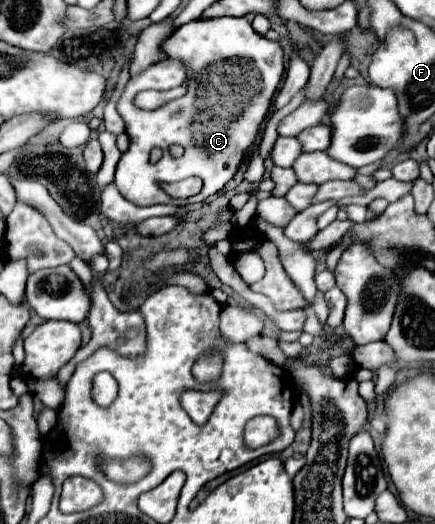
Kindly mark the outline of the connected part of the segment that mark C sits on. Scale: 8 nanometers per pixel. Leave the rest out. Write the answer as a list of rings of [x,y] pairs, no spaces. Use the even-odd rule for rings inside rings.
[[[226,16],[226,18],[210,18],[210,20],[202,20],[202,18],[200,18],[200,20],[194,20],[194,22],[188,22],[188,24],[184,24],[184,26],[180,26],[178,30],[174,30],[174,34],[172,34],[172,36],[170,36],[168,40],[164,40],[164,52],[168,54],[168,60],[164,60],[164,62],[156,62],[156,64],[152,64],[150,68],[146,68],[146,70],[144,70],[144,72],[140,74],[140,76],[136,76],[136,78],[132,78],[132,80],[128,80],[128,84],[126,84],[126,88],[124,88],[124,92],[122,92],[122,98],[118,100],[118,112],[120,112],[120,116],[124,118],[124,124],[126,124],[126,134],[130,136],[130,148],[128,148],[128,152],[126,152],[126,154],[122,154],[122,158],[120,158],[120,162],[118,162],[118,166],[116,166],[116,178],[114,178],[114,184],[118,186],[118,190],[120,190],[120,194],[122,194],[122,196],[124,196],[124,198],[126,198],[128,202],[132,202],[132,204],[136,204],[136,206],[152,206],[152,204],[176,204],[176,206],[184,206],[184,204],[186,204],[186,200],[176,200],[176,198],[170,198],[170,196],[168,196],[168,194],[166,194],[164,190],[160,190],[160,184],[162,184],[162,182],[178,182],[178,180],[184,180],[184,178],[190,178],[190,176],[198,176],[198,178],[202,178],[202,182],[204,182],[204,186],[202,186],[202,192],[194,196],[194,204],[196,204],[196,202],[202,202],[202,200],[206,200],[208,196],[212,196],[212,194],[216,194],[216,192],[220,192],[220,190],[222,190],[222,188],[224,188],[224,186],[228,184],[228,180],[232,180],[232,178],[234,178],[234,174],[238,172],[238,168],[240,168],[240,164],[242,164],[242,160],[244,160],[244,156],[246,156],[246,152],[248,152],[248,150],[250,150],[250,148],[252,148],[254,144],[258,144],[258,140],[260,140],[260,126],[262,126],[262,122],[264,122],[264,120],[268,118],[268,112],[270,112],[270,106],[272,106],[272,98],[274,98],[274,92],[276,92],[274,88],[278,88],[278,84],[280,84],[280,80],[282,80],[282,74],[284,74],[284,64],[282,64],[282,62],[284,62],[284,58],[282,58],[284,54],[282,54],[282,48],[280,48],[280,44],[278,44],[278,42],[274,42],[274,40],[268,40],[268,38],[264,38],[264,36],[260,36],[260,34],[256,34],[248,18],[228,18],[228,16]],[[188,68],[190,68],[190,70],[194,72],[194,78],[192,78],[192,80],[188,80],[188,78],[186,78],[186,76],[188,76],[188,74],[186,74],[186,70],[188,70]],[[186,80],[188,80],[188,92],[186,92],[186,94],[184,94],[182,98],[178,98],[178,100],[172,100],[170,104],[166,104],[166,106],[162,106],[162,108],[156,108],[156,110],[152,110],[152,112],[146,112],[146,110],[138,110],[138,108],[136,108],[136,106],[132,104],[132,100],[134,100],[134,96],[136,96],[138,92],[142,92],[142,90],[170,90],[170,88],[176,88],[176,86],[182,86],[182,84],[184,84]],[[172,144],[178,144],[178,146],[182,146],[182,148],[184,148],[184,154],[182,154],[180,158],[174,158],[174,156],[172,156],[172,154],[168,152],[168,148],[170,148]],[[154,146],[158,146],[158,148],[162,148],[162,152],[164,152],[164,156],[162,156],[162,160],[160,160],[158,164],[150,164],[150,162],[148,162],[148,156],[150,156],[150,150],[152,150]]]

